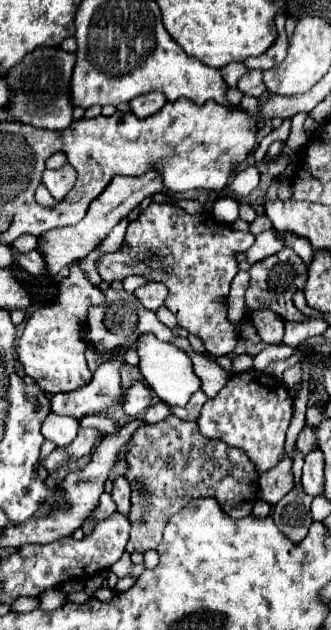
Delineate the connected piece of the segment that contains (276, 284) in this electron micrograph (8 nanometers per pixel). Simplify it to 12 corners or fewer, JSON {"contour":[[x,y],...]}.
{"contour":[[290,247],[252,265],[250,311],[286,321],[304,315],[292,295],[304,289],[304,261]]}

